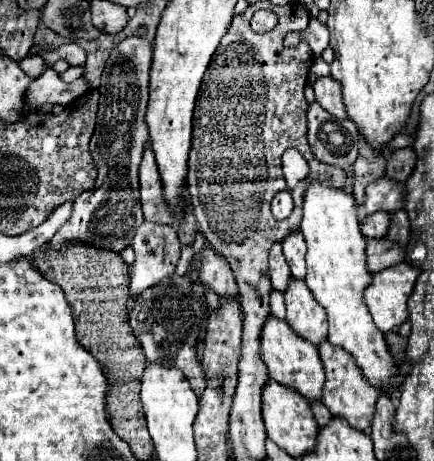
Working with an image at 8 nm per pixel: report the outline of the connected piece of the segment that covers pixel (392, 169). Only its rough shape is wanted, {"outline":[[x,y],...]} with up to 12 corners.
{"outline":[[412,147],[396,149],[386,163],[386,177],[406,181],[416,167]]}

